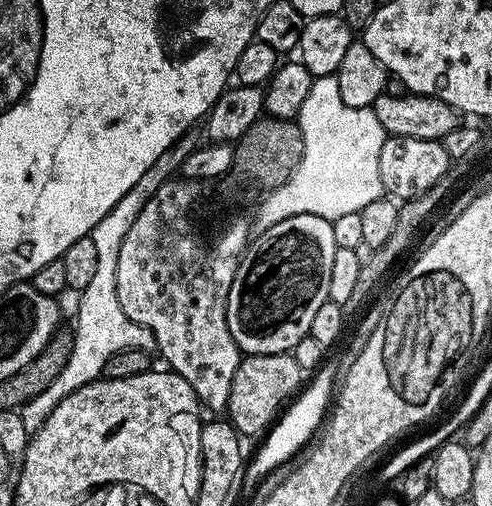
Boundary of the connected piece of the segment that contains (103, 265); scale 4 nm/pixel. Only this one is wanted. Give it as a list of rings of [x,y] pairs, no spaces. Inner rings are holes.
[[[196,124],[188,128],[161,156],[157,156],[157,160],[145,170],[141,179],[137,180],[137,184],[91,230],[89,236],[93,240],[93,244],[96,245],[96,274],[92,277],[88,287],[80,291],[78,295],[77,320],[75,326],[73,325],[73,348],[69,354],[69,360],[66,361],[65,368],[61,370],[53,384],[45,388],[43,392],[38,393],[33,401],[29,401],[26,405],[20,407],[19,415],[29,436],[34,434],[37,428],[45,422],[49,412],[65,396],[89,382],[96,381],[103,371],[105,362],[109,360],[110,356],[113,356],[114,352],[121,352],[129,347],[141,348],[149,352],[156,347],[153,334],[143,325],[129,320],[129,316],[125,314],[124,309],[120,306],[120,301],[117,300],[117,261],[120,256],[122,241],[125,240],[125,235],[129,232],[130,225],[133,224],[138,213],[141,212],[141,209],[153,196],[157,188],[182,167],[189,154],[195,151],[199,145],[202,145],[205,139],[206,127],[204,125]]]

